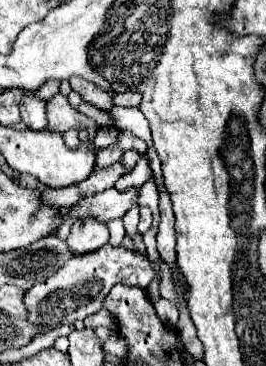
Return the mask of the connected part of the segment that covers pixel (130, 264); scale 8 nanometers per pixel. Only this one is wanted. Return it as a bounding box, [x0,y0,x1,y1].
[25,244,155,330]

